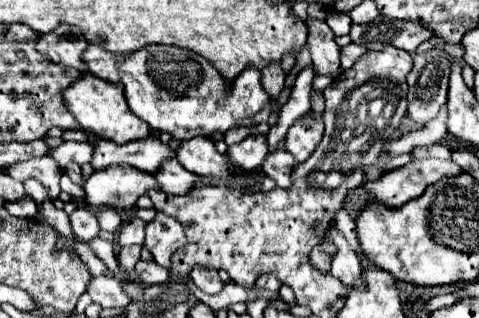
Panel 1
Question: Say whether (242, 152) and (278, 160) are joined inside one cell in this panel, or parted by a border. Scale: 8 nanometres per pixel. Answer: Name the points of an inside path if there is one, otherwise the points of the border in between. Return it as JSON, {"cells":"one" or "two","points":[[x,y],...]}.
{"cells":"two","points":[[259,171],[259,169],[262,167],[263,161],[265,161],[267,155],[270,152]]}

